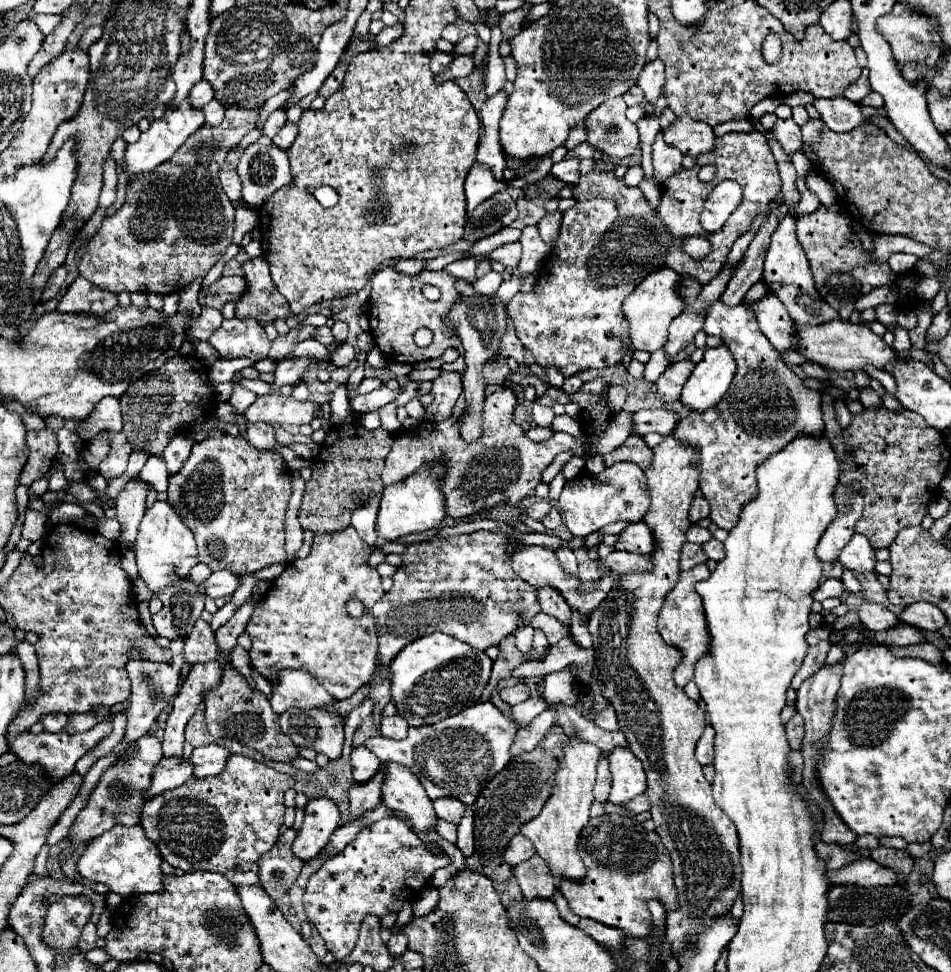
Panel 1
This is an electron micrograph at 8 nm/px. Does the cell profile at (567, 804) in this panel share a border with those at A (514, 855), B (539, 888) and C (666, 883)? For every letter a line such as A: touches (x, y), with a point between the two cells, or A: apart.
A: touches (529, 840)
B: touches (548, 865)
C: touches (579, 856)

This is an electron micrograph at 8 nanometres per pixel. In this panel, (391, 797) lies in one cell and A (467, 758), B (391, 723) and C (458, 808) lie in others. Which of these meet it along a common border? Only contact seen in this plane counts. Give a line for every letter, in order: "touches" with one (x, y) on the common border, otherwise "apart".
A: touches (413, 774)
B: apart
C: touches (434, 810)

